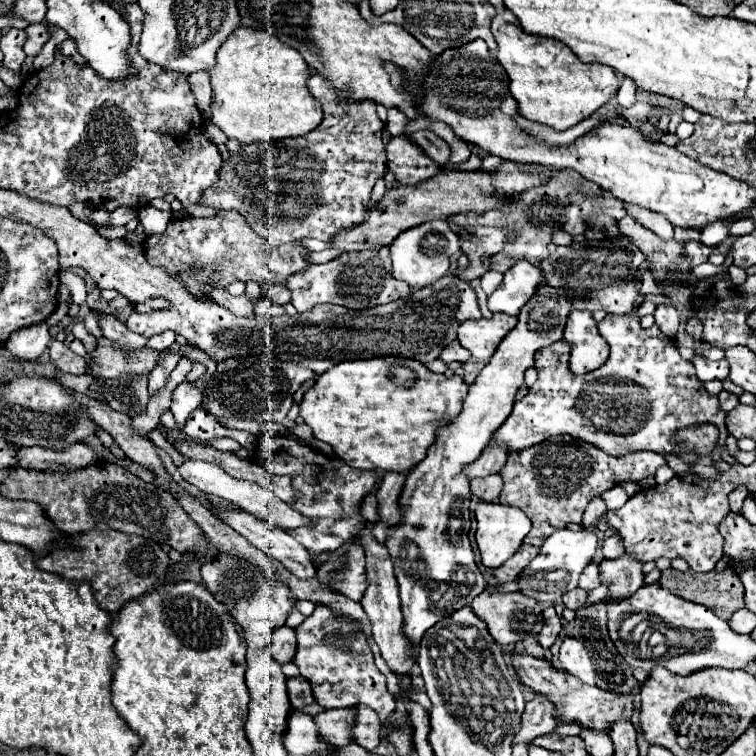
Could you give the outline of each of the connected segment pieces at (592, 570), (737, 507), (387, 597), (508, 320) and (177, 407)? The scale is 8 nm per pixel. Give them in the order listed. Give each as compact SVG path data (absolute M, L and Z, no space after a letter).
M590 562L590 566L586 566L586 570L582 572L582 578L580 578L580 582L578 582L578 588L590 592L590 590L594 590L598 584L600 584L600 578L598 578L598 564Z
M738 486L738 488L728 496L732 512L740 512L740 510L742 510L742 502L744 502L746 496L748 496L748 490L746 490L744 486Z
M382 556L382 558L366 558L366 576L368 576L368 588L366 594L362 596L362 606L364 612L368 614L370 622L372 622L372 638L378 644L382 658L388 662L392 672L398 674L406 674L410 672L410 666L414 662L410 662L408 654L406 654L406 638L402 634L402 612L400 612L400 598L398 598L398 584L396 584L396 576L394 576L394 568L390 562L390 556Z
M498 312L492 318L466 320L458 328L458 342L472 352L476 360L488 362L502 338L516 326L516 316Z
M182 382L174 392L172 392L172 414L176 418L176 424L180 428L186 426L186 420L190 416L190 412L194 412L202 402L202 392L198 386L190 384L190 382Z

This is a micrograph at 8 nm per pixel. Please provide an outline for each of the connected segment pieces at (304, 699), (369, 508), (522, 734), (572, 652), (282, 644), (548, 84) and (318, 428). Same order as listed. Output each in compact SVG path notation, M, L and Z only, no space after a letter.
M288 678L288 698L294 708L304 708L314 702L314 694L310 690L310 682L304 678Z
M370 494L368 498L364 498L362 502L362 516L368 520L368 522L378 522L378 500L374 494Z
M534 696L530 702L526 702L524 714L522 714L522 726L520 732L514 736L512 744L530 744L536 736L552 734L558 728L560 722L554 722L554 706L546 702L546 698Z
M566 636L560 646L560 664L568 674L574 674L584 684L594 684L594 666L588 650L574 636Z
M290 626L278 628L272 636L268 650L270 650L270 656L274 656L276 662L280 662L280 664L292 662L292 658L296 654L296 630L290 628Z
M500 10L492 18L492 34L498 42L498 60L510 76L510 92L524 118L566 130L604 106L618 90L618 76L610 66L584 64L566 44L526 34L512 10Z
M370 358L340 362L318 376L316 384L300 402L300 416L312 428L318 440L328 442L334 452L352 468L358 470L392 470L404 472L424 460L426 450L434 444L434 434L440 426L452 422L462 410L462 396L468 386L460 376L444 376L428 370L424 364L410 358Z

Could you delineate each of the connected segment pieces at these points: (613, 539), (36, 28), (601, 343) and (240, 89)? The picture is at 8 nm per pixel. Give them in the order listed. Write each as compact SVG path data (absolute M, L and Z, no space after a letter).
M612 534L610 538L606 538L602 544L602 552L604 552L604 558L618 558L620 554L624 554L622 538L618 534Z
M32 24L26 28L26 44L24 44L24 52L26 56L36 56L40 52L40 48L46 44L48 40L48 24Z
M572 310L564 328L564 340L570 344L570 370L574 374L588 374L602 366L610 354L610 346L598 334L596 322L586 310Z
M236 28L220 46L212 78L212 122L240 144L304 136L322 122L320 102L310 94L306 80L310 70L304 58L268 32Z

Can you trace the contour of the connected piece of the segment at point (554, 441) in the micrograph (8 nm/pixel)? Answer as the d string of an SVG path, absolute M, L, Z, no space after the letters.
M564 434L540 442L530 450L508 454L506 464L498 472L504 480L500 502L518 506L532 520L532 530L524 538L524 544L542 546L554 530L562 530L570 522L580 524L582 514L594 496L600 496L622 482L640 482L650 478L664 464L666 458L656 452L632 452L622 458L614 458L588 442Z

